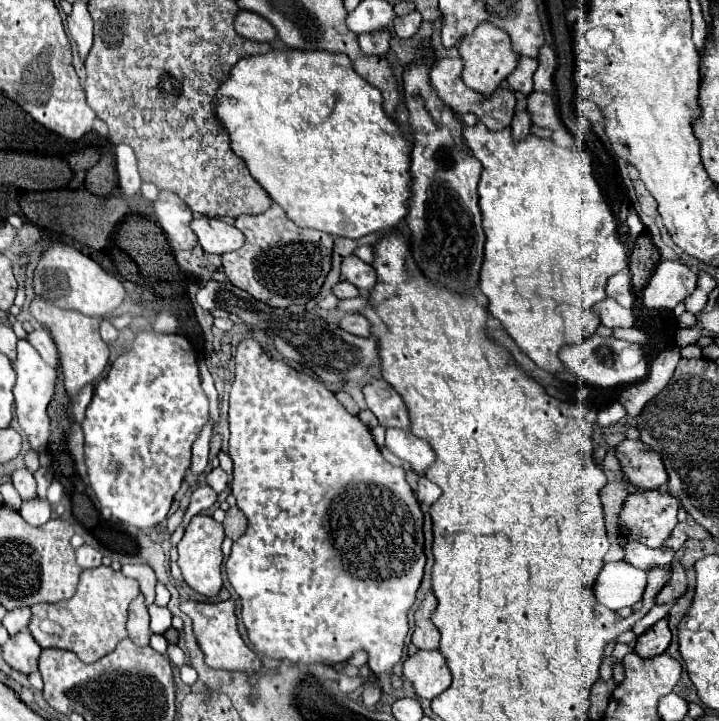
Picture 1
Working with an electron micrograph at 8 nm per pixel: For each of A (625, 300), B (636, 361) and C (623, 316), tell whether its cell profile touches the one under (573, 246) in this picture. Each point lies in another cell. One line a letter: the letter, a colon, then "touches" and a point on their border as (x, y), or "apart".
A: touches (607, 281)
B: touches (570, 344)
C: touches (594, 312)

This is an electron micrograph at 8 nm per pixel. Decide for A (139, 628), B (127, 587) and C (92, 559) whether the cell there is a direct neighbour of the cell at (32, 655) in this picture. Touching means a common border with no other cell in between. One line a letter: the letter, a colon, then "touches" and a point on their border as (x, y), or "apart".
A: apart
B: touches (33, 638)
C: apart

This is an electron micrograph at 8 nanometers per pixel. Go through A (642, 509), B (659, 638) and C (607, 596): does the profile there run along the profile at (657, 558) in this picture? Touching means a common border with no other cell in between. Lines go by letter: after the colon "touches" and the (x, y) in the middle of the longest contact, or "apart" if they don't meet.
A: touches (641, 543)
B: apart
C: touches (633, 565)

